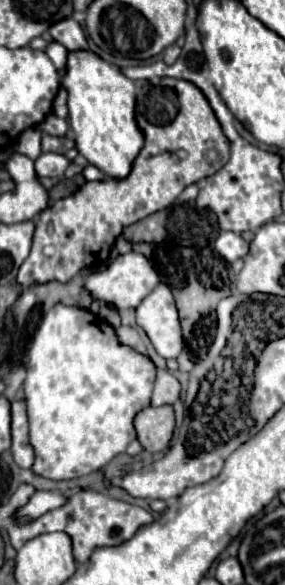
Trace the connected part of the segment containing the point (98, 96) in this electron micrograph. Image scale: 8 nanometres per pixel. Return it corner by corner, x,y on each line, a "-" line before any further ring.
74,18
62,20
50,28
50,34
56,42
70,50
68,72
62,78
62,86
68,90
68,122
76,134
76,148
88,160
104,172
106,178
122,180
130,174
132,162
144,146
144,134
136,124
136,86
126,78
116,66
104,62
92,52
74,52
88,50
86,36
80,24

